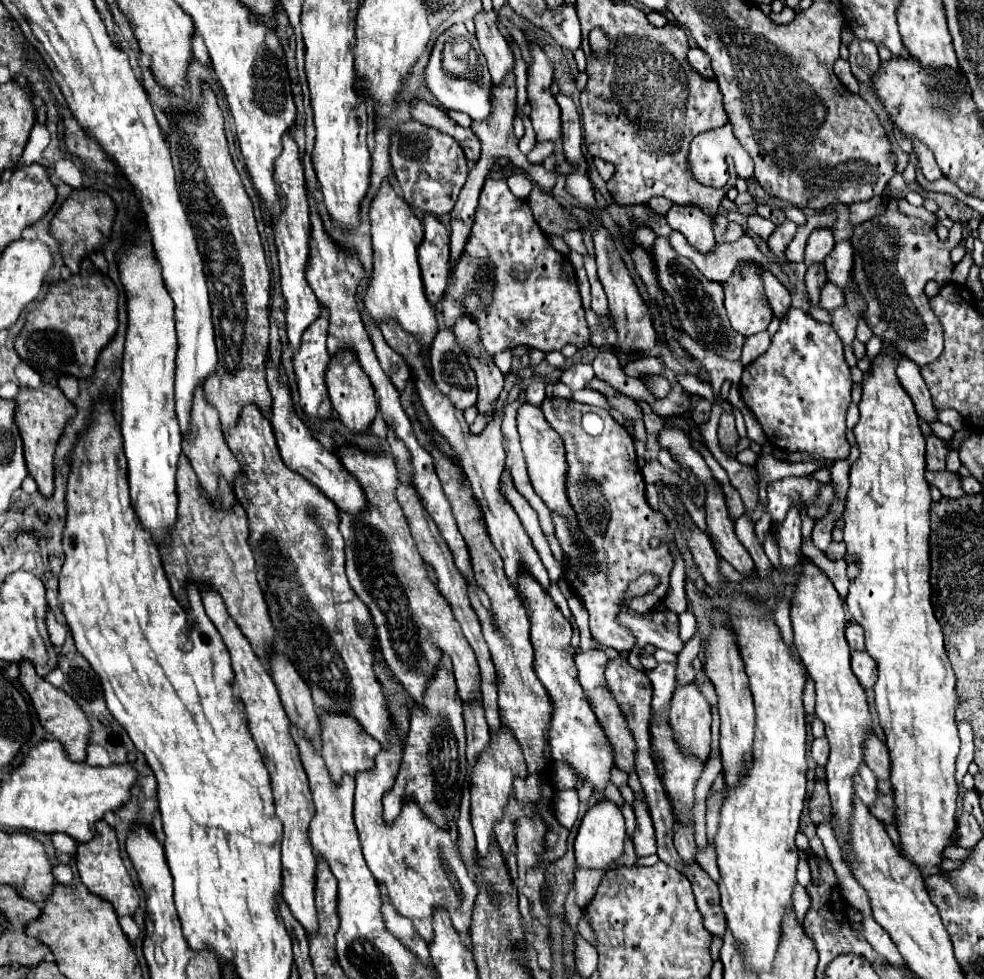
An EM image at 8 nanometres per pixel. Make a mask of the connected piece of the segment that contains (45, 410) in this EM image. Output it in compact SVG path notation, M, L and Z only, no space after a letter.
M48 383L46 385L40 385L38 389L20 387L14 403L16 403L14 419L16 419L16 425L18 425L20 435L22 435L24 459L26 459L28 473L36 479L38 491L44 497L48 497L54 491L54 465L52 465L54 449L56 449L56 443L58 443L58 439L62 435L62 429L64 429L68 417L72 417L76 413L76 409L64 397L64 393L58 387L48 385Z

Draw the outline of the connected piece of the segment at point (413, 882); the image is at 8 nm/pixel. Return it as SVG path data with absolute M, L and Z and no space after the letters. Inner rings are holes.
M374 637L374 671L376 671L376 679L380 683L380 687L384 689L384 697L390 699L388 701L388 709L392 711L392 723L396 723L398 727L392 727L392 747L382 747L380 755L376 755L376 765L372 767L372 771L362 771L360 775L356 775L356 795L354 795L354 823L358 827L360 833L360 843L362 843L362 851L364 851L364 859L372 871L372 875L382 881L388 889L388 895L394 903L394 907L398 909L398 913L402 913L404 917L408 917L416 931L420 933L420 937L424 941L432 941L432 911L436 907L444 907L450 913L452 925L456 927L458 933L468 933L470 927L470 917L472 917L472 907L478 895L478 887L474 883L474 879L468 875L464 861L458 855L456 849L456 841L450 837L448 831L440 831L440 827L436 827L430 819L424 819L424 815L420 815L420 807L416 807L416 803L408 803L408 807L404 807L404 811L400 811L396 823L384 823L382 798L384 793L392 787L395 782L400 767L400 757L402 757L402 745L406 741L406 731L408 731L408 719L410 719L410 711L408 711L408 693L404 691L404 687L398 683L398 679L388 671L382 655L380 655L380 647L378 641ZM444 849L444 855L450 863L450 867L456 871L458 883L462 887L462 899L458 899L452 883L448 881L448 877L444 875L438 851Z

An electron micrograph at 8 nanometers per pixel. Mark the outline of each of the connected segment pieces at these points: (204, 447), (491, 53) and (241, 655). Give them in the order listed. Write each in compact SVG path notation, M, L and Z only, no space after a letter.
M202 383L194 391L192 409L190 409L190 433L182 441L182 449L186 451L186 457L190 459L190 465L194 467L202 489L208 491L210 495L214 495L216 489L218 489L218 475L222 475L232 485L236 475L240 473L238 461L236 461L234 453L228 449L226 439L222 435L222 427L220 427L220 421L218 421L218 411L212 409L210 403L206 401L204 391L202 391Z
M494 11L476 13L474 25L476 25L476 39L480 43L480 51L488 61L492 81L500 83L506 77L506 73L514 69L514 57L508 47L508 41L498 29L496 13Z
M204 591L202 595L206 615L216 625L218 633L222 635L222 641L232 657L232 669L234 669L234 689L240 701L244 703L248 725L252 731L252 737L258 745L258 751L262 755L262 761L270 773L272 779L272 791L274 791L274 805L276 815L282 821L284 835L282 835L282 897L288 903L292 915L302 923L302 927L308 933L316 931L318 919L316 919L316 907L314 907L314 885L316 885L316 855L312 851L310 839L308 839L308 825L314 817L314 803L312 793L308 787L306 771L300 763L298 747L290 735L290 719L284 715L284 707L280 703L276 685L268 673L268 667L256 659L256 653L252 651L248 639L240 635L240 629L236 623L232 623L232 617L228 611L224 611L224 601L220 595L212 595L212 591Z

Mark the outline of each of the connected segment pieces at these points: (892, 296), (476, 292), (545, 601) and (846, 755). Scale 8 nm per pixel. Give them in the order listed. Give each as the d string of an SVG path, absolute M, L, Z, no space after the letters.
M888 193L884 213L864 221L862 225L854 229L854 235L850 239L854 249L852 277L856 283L856 289L860 291L860 295L864 295L866 311L862 317L866 325L872 329L872 333L878 335L880 339L892 341L908 359L912 359L918 367L924 367L936 361L942 353L942 327L928 305L928 297L924 295L924 285L930 280L936 281L941 286L951 282L954 263L950 261L950 251L962 239L962 225L960 221L956 221L948 233L948 239L940 241L932 225L924 223L922 219L904 215L896 203L900 203L900 197L894 193Z
M498 167L490 171L484 183L470 239L466 243L464 255L460 257L454 269L454 275L448 281L446 295L440 305L442 305L442 313L448 327L452 327L462 313L468 313L480 325L482 345L486 347L490 355L512 349L516 345L540 349L542 353L560 351L568 343L576 345L578 349L584 349L590 339L584 307L578 293L576 271L570 259L560 255L550 245L550 241L546 239L538 223L534 221L528 203L522 199L516 199L510 193L506 185L506 175Z
M520 575L520 595L528 599L528 619L530 619L530 633L532 633L532 647L534 647L534 667L536 675L542 681L548 697L552 699L552 727L548 729L552 757L564 759L570 767L578 771L582 779L588 779L598 791L598 801L604 799L604 785L610 781L610 769L614 765L614 753L606 739L604 729L598 725L594 709L580 687L578 671L576 671L576 649L570 645L572 639L572 625L556 607L552 597L532 579L532 575Z
M800 555L800 579L796 581L796 591L790 603L790 619L794 627L794 645L802 657L816 689L816 711L814 715L824 723L826 737L830 741L830 757L824 765L828 791L832 799L832 809L838 825L842 827L844 839L848 837L848 821L852 815L852 797L854 783L852 775L860 765L864 765L862 745L872 731L872 721L868 713L866 693L856 681L856 675L850 669L850 647L844 637L846 615L842 601L822 569L810 563Z

